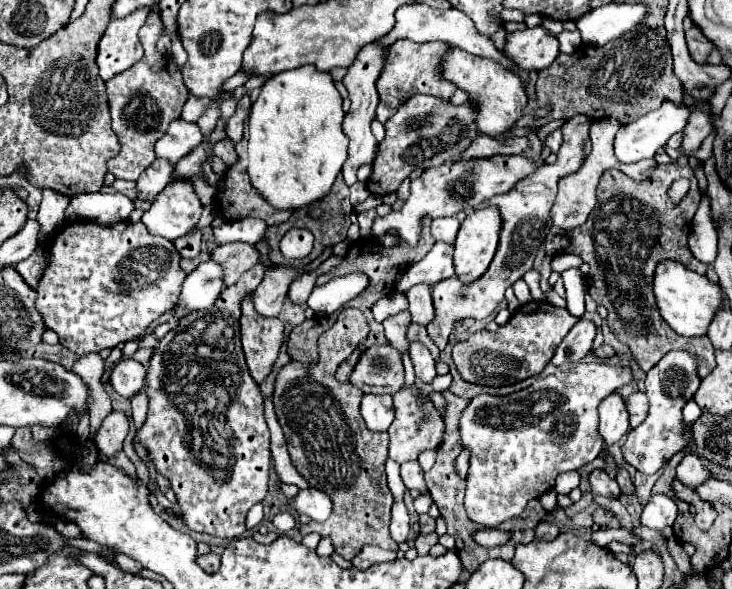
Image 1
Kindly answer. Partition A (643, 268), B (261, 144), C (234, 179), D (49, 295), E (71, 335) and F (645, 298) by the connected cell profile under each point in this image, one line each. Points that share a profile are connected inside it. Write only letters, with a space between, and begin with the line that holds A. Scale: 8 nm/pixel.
A F
B
C
D E

